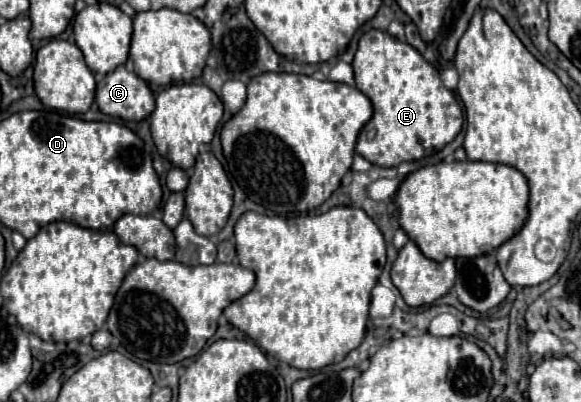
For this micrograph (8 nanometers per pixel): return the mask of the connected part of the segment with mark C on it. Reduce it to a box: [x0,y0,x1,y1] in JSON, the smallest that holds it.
[95,65,155,121]

